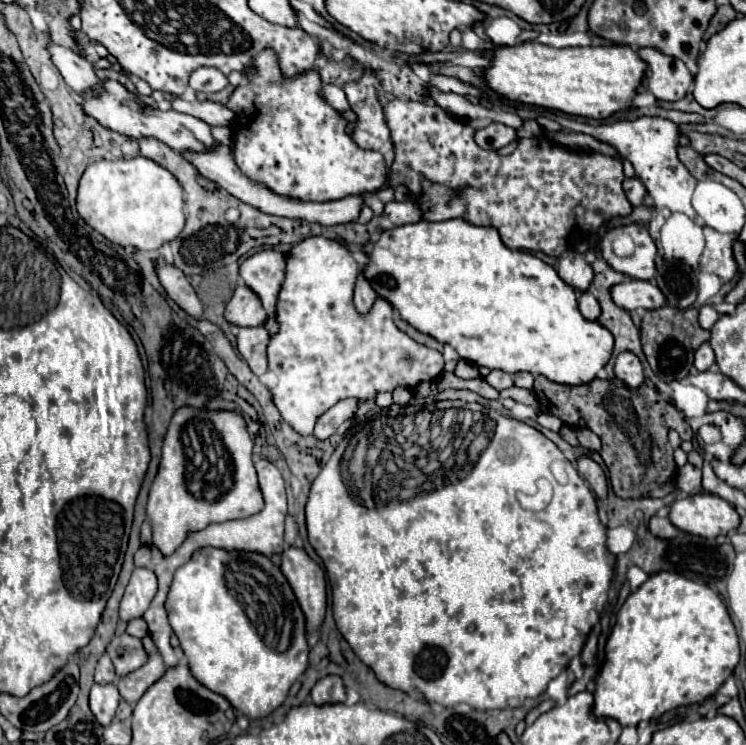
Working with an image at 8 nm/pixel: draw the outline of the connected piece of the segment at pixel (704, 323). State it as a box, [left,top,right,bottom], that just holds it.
[698,306,718,330]

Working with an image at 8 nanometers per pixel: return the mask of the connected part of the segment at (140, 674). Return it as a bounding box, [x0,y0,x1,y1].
[116,636,166,706]

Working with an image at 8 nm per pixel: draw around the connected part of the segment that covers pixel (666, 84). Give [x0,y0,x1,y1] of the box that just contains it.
[638,48,692,102]

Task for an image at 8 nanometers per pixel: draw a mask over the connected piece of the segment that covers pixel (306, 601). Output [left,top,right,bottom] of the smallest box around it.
[280,548,326,632]

